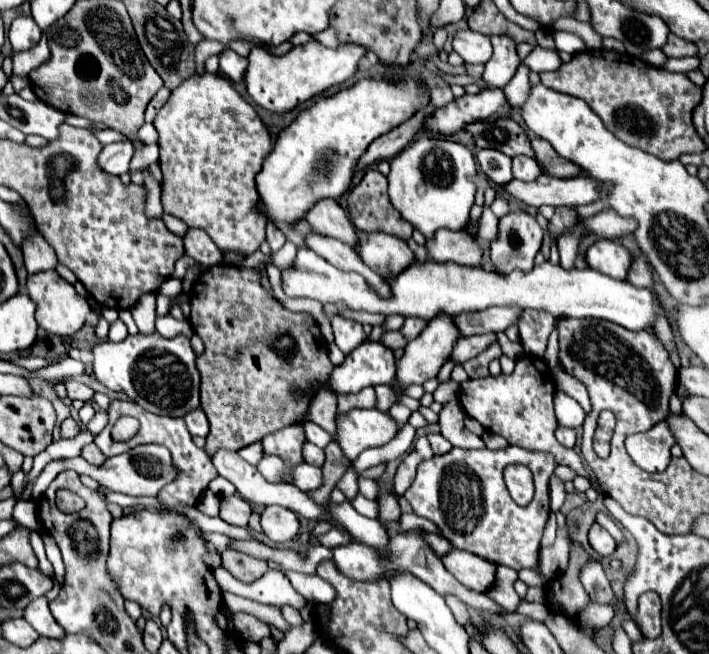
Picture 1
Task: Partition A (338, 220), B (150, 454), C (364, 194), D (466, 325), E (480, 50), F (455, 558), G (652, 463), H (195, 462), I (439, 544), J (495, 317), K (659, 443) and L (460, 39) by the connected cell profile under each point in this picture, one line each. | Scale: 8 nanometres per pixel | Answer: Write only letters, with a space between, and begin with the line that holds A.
A
B
C
D J
E L
F
G K
H
I

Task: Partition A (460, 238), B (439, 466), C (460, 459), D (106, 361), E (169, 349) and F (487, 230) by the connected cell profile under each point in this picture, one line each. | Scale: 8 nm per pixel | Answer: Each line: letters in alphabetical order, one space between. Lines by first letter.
A
B C
D E
F

